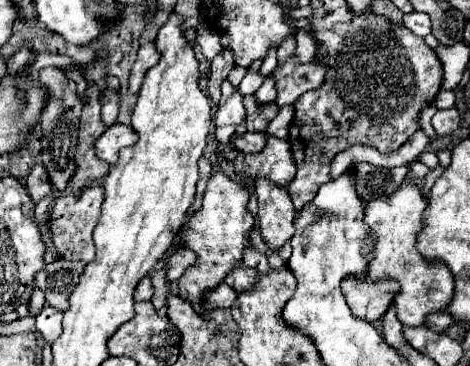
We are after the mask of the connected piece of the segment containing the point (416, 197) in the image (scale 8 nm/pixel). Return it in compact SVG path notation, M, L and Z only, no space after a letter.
M404 181L392 195L377 197L365 206L364 221L378 235L374 249L376 275L370 275L372 281L394 279L400 283L402 291L394 299L396 313L402 325L424 325L426 317L438 311L444 311L454 295L454 279L448 267L442 263L428 263L416 251L416 237L422 229L422 213L428 205L428 199L414 181Z

